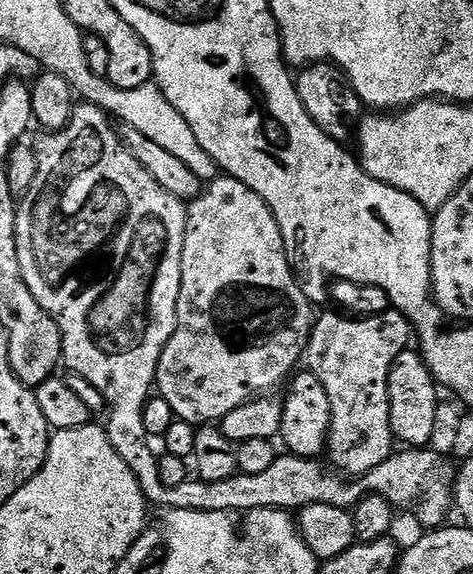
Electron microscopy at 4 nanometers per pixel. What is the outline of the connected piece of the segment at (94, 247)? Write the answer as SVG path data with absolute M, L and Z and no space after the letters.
M82 102L75 105L72 116L63 130L43 133L41 135L43 138L36 142L36 160L38 161L36 180L32 180L28 192L17 203L16 256L20 256L20 272L24 276L24 284L28 284L28 292L32 292L32 296L36 296L40 308L44 308L44 312L48 312L48 316L52 316L52 320L56 320L56 324L60 328L62 333L62 356L65 365L70 365L69 369L73 373L84 376L84 380L88 380L88 384L96 384L96 388L100 388L103 403L108 407L108 414L110 410L110 419L104 422L108 440L112 440L112 448L116 448L116 452L120 455L120 460L124 460L124 464L128 464L128 468L132 468L132 476L136 476L147 503L151 507L162 506L161 508L166 510L246 514L250 510L297 512L312 504L332 504L336 508L352 508L366 494L379 494L384 496L384 500L388 500L393 504L395 511L415 510L418 513L418 522L422 525L422 528L437 528L443 525L449 519L446 517L452 514L452 507L454 506L456 466L455 463L450 463L444 455L437 454L434 448L399 449L391 454L388 460L384 460L384 464L378 465L377 468L372 468L372 472L361 475L357 480L347 480L341 473L335 472L325 465L322 467L321 461L312 458L301 458L289 452L279 453L277 460L265 472L260 472L256 476L248 476L239 472L228 480L218 480L216 482L205 482L203 478L195 477L193 480L188 480L176 488L168 488L168 484L164 484L164 480L160 480L158 458L156 453L154 454L153 448L150 447L152 439L148 428L144 428L142 410L146 407L147 401L151 397L152 387L155 385L158 376L160 356L164 352L168 340L172 340L174 330L178 326L178 297L180 296L180 280L182 279L182 253L184 252L186 211L188 206L187 203L181 202L176 196L172 196L172 192L164 192L164 188L160 188L160 184L156 184L156 180L152 180L152 176L148 176L148 172L142 167L140 160L136 160L136 156L132 156L132 152L128 152L128 148L122 143L121 133L117 129L113 130L110 127L110 122L112 123L111 115L107 114L105 110L101 110L98 106L93 106L90 102Z

